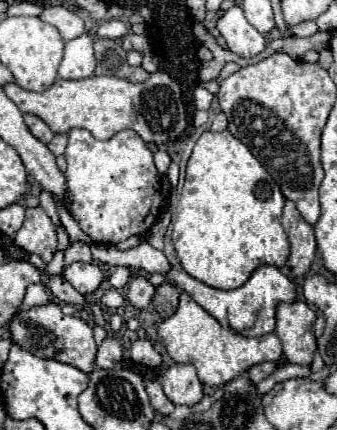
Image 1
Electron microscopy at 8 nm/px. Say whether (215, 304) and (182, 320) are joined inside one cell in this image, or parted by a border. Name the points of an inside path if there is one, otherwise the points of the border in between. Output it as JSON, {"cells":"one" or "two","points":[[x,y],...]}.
{"cells":"two","points":[[180,292],[190,295],[207,313],[215,317],[223,327],[232,329],[234,332],[240,333],[245,337],[263,337],[263,335],[274,332]]}

